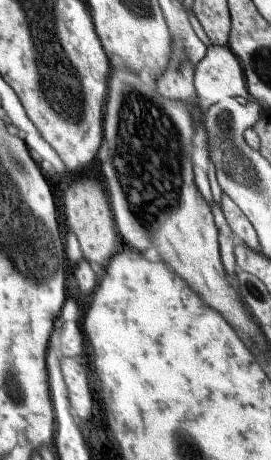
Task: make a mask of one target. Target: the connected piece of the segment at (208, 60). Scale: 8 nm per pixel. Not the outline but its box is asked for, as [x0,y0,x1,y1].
[192,45,255,114]

